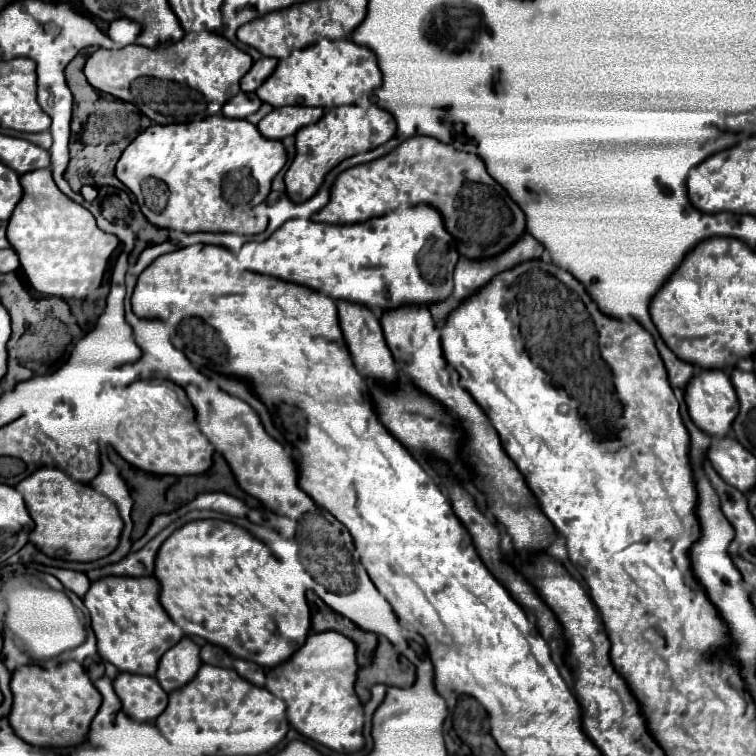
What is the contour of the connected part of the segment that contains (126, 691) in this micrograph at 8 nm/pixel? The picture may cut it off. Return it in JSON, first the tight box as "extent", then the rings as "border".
{"extent":[113,672,167,722],"border":[[[123,672],[113,680],[125,714],[139,722],[153,722],[167,706],[167,692],[151,676]]]}

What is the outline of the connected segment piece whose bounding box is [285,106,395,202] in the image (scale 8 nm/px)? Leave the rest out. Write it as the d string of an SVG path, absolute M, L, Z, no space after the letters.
M345 106L345 116L337 110L325 110L323 118L317 124L305 126L295 134L297 152L289 170L285 172L285 190L291 202L307 202L313 194L317 194L325 174L331 172L339 162L385 144L389 138L393 138L393 134L393 116L377 106Z

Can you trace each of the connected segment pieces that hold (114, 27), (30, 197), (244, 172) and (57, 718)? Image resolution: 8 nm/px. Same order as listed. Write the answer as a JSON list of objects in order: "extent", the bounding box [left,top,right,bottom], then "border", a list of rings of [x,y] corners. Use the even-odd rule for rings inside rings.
[{"extent":[107,18,137,48],"border":[[[117,18],[117,22],[111,22],[107,34],[115,42],[117,48],[135,44],[135,40],[137,40],[137,22],[131,22],[129,18]]]},{"extent":[7,168,119,298],"border":[[[49,168],[23,174],[21,188],[23,198],[9,218],[7,240],[17,252],[29,284],[45,296],[85,298],[99,288],[109,256],[119,240],[113,234],[99,230],[87,208],[61,194]]]},{"extent":[115,114,287,236],"border":[[[221,114],[209,116],[205,120],[189,122],[189,124],[171,124],[171,126],[149,126],[145,132],[141,132],[121,154],[117,162],[115,176],[135,194],[137,204],[145,218],[157,226],[167,230],[179,230],[179,232],[239,232],[245,236],[253,236],[255,224],[249,222],[249,212],[253,206],[261,204],[269,190],[271,180],[277,176],[277,172],[285,166],[287,154],[279,140],[267,140],[261,136],[261,132],[249,124],[247,120],[235,120],[225,118]],[[237,180],[251,180],[251,190],[245,200],[231,200],[223,194],[223,186],[247,186]]]},{"extent":[9,660,101,748],"border":[[[63,660],[53,668],[37,664],[23,666],[13,672],[11,692],[13,710],[9,714],[9,724],[21,740],[39,748],[67,748],[81,744],[101,706],[101,694],[91,684],[83,666],[75,660]]]}]

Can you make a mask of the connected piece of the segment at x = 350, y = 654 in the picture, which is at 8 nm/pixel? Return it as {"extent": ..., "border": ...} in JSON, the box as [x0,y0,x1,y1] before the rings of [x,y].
{"extent":[267,632,363,752],"border":[[[319,632],[311,634],[301,650],[297,650],[287,662],[267,670],[267,690],[277,694],[281,700],[287,702],[287,718],[291,726],[301,732],[303,736],[331,748],[337,752],[357,752],[363,748],[363,704],[355,694],[355,680],[357,680],[357,648],[355,644],[339,634],[339,632]]]}

